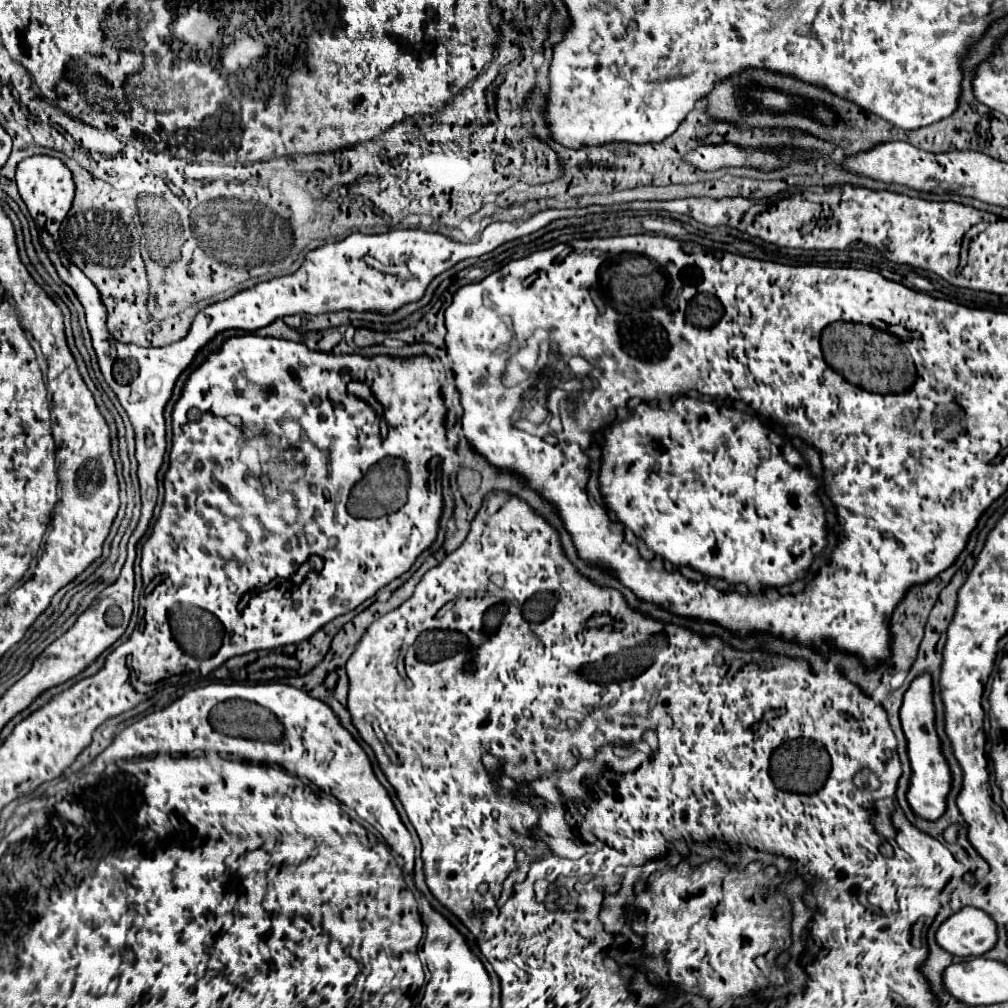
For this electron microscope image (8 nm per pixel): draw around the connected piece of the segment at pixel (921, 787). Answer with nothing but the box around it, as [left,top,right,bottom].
[901,674,951,822]

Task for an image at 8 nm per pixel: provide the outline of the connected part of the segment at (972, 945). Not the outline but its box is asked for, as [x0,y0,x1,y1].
[935,908,997,956]

